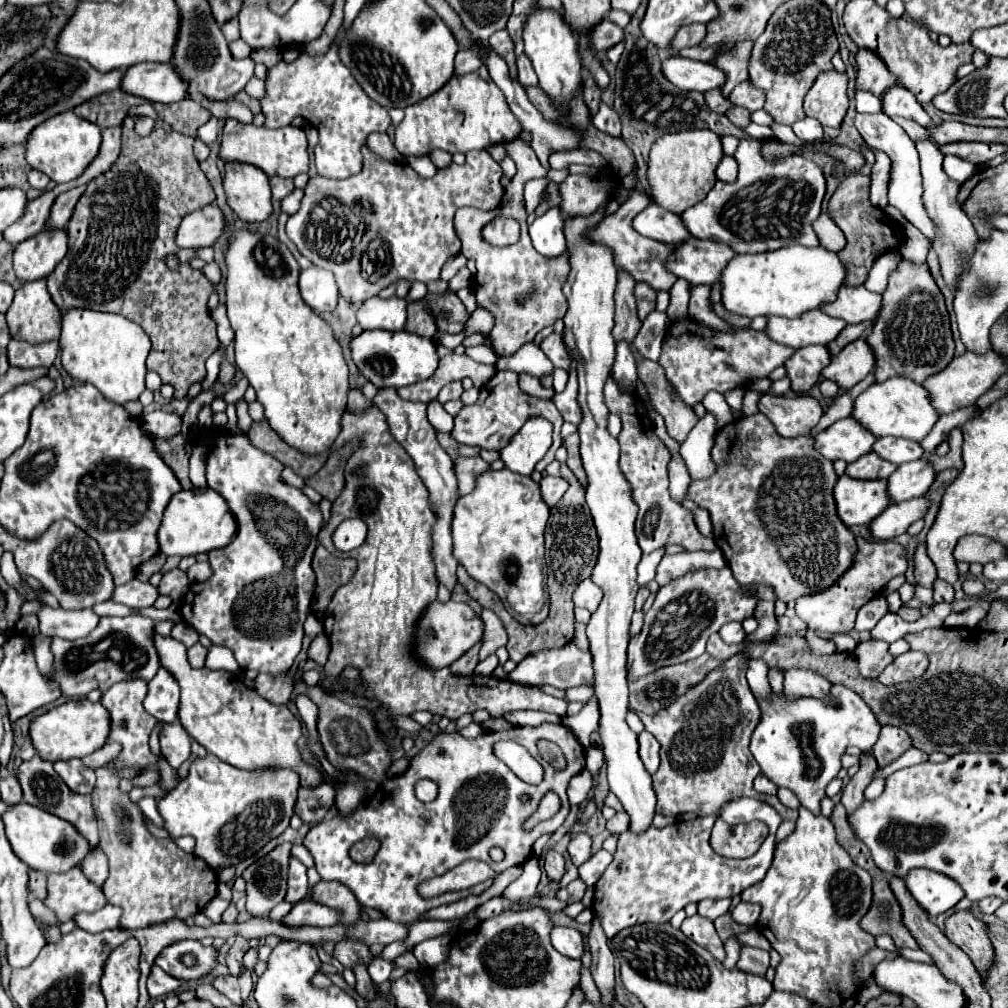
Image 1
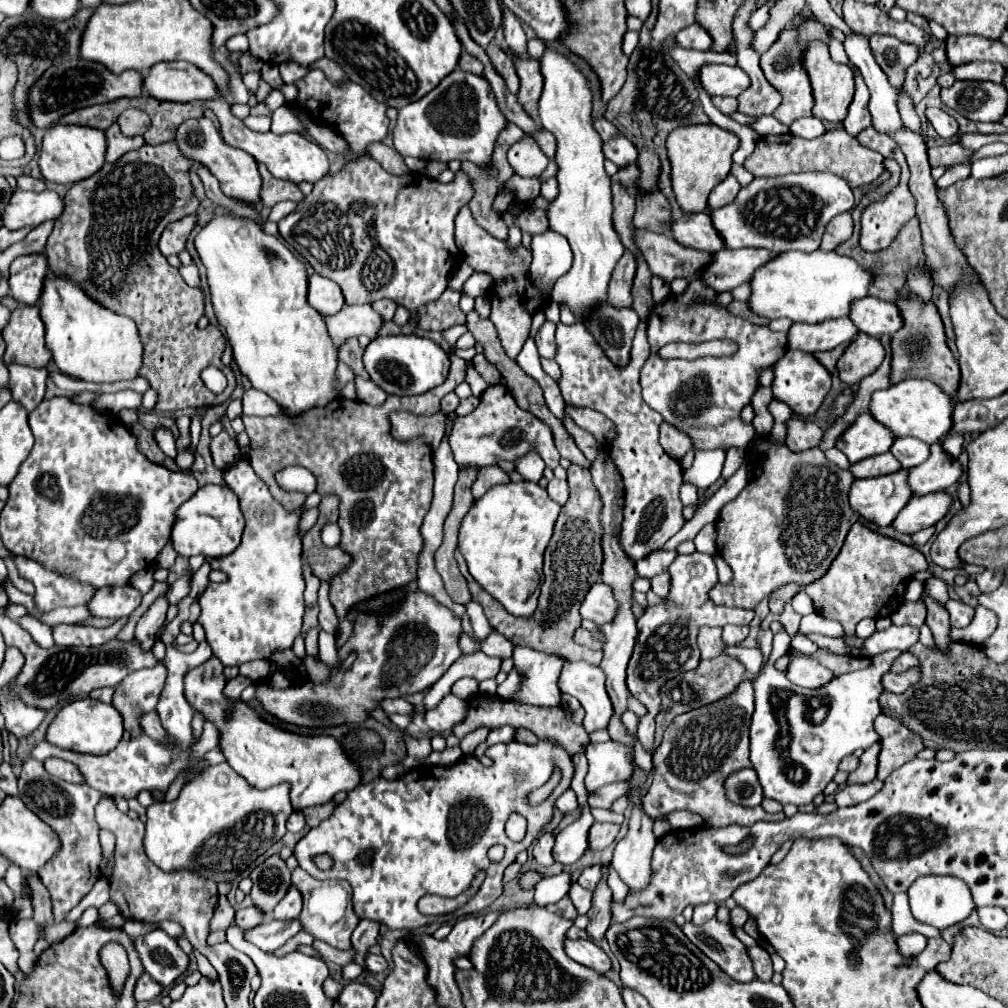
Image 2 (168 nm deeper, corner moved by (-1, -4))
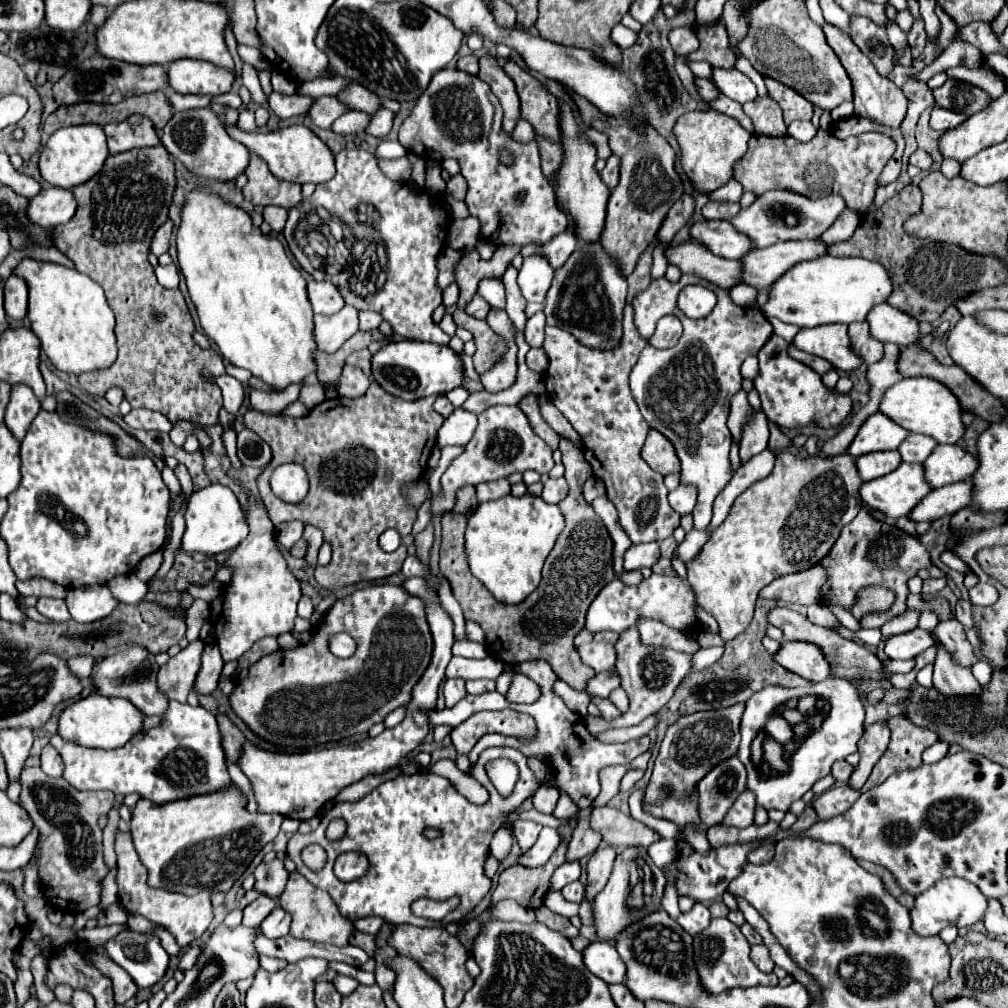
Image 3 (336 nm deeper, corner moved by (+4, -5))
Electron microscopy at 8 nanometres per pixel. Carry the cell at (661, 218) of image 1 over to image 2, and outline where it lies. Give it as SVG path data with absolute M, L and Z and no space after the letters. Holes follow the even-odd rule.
M696 213L696 215L684 215L680 219L674 219L670 223L668 235L682 245L688 245L690 249L700 249L708 253L720 251L724 245L716 233L716 229L710 223L708 213Z

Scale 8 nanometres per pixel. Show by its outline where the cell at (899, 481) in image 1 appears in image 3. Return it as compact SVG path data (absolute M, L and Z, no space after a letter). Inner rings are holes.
M939 444L925 460L925 476L933 488L969 480L977 468L977 458L957 444Z

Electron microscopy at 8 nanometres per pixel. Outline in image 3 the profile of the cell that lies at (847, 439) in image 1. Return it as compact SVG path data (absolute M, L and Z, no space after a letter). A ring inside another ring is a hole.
M875 412L865 420L853 444L849 446L847 454L857 458L877 450L897 450L899 442L903 442L903 438L907 436L909 434L907 430L903 430L903 426L899 426L897 422L891 422L891 418L887 418L885 414Z

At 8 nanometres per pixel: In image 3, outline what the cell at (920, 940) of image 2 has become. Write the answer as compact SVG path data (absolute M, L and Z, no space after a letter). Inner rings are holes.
M943 878L933 888L915 898L915 906L911 908L913 928L921 936L935 936L947 926L971 926L983 918L987 902L987 896L973 882L967 882L963 878Z

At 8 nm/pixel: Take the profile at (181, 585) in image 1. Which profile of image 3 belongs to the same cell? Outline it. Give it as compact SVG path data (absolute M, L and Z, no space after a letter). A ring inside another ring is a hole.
M135 646L133 650L125 650L123 654L115 654L115 656L109 656L109 658L95 662L93 672L91 672L93 682L95 682L95 690L101 696L121 696L121 698L131 700L147 716L163 714L169 706L169 698L157 686L155 674L159 670L159 664L149 658L151 658L151 654L143 646Z

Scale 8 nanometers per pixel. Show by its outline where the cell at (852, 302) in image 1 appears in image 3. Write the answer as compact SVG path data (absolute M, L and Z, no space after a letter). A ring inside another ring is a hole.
M889 304L875 306L875 310L869 312L867 322L871 326L871 336L881 342L893 342L905 348L917 344L921 338L919 322Z

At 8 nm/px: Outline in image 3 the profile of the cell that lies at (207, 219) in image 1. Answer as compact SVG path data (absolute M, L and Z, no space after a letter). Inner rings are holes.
M167 220L167 222L155 232L153 242L151 242L151 252L153 252L155 256L161 256L161 254L167 252L169 240L171 240L171 232L173 232L173 222L171 222L171 220Z

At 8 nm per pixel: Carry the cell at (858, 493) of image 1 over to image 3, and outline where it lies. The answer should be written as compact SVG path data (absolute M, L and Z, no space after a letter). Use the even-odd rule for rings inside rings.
M901 462L901 466L893 472L889 472L887 476L865 482L861 486L861 498L863 498L865 506L881 510L885 516L899 518L899 516L909 514L929 494L929 490L931 490L931 486L927 486L927 480L923 478L923 464Z

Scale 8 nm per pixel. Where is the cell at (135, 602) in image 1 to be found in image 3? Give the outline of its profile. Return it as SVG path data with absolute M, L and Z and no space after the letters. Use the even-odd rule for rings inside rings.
M83 586L79 590L69 590L67 598L69 614L75 622L95 622L113 612L119 604L107 586Z

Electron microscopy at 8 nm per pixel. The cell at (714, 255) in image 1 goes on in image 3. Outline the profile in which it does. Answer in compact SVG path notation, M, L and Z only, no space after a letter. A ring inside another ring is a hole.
M793 240L757 248L747 254L747 258L741 258L741 280L757 290L765 290L787 270L791 270L791 266L803 260L815 260L819 256L827 256L827 244L821 240Z

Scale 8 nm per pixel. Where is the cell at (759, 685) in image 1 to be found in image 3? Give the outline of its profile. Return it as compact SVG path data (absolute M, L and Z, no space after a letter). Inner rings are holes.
M699 648L691 660L691 674L715 664L723 654L723 648Z

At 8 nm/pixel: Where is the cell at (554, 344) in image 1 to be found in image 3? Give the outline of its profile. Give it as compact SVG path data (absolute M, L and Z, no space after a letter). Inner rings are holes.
M537 312L525 324L525 340L527 340L527 344L531 348L543 346L543 338L545 338L543 330L545 330L545 314L543 312Z

